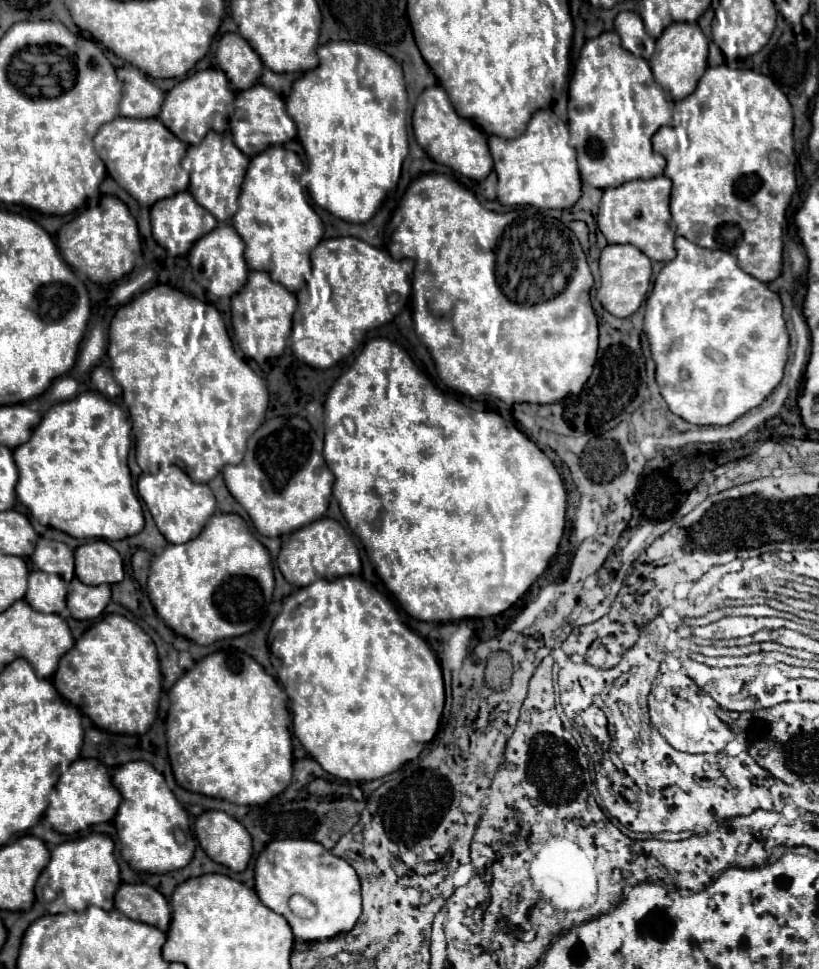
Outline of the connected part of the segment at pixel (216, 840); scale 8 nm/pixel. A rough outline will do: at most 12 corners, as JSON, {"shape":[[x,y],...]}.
{"shape":[[206,811],[194,833],[206,855],[244,871],[252,837],[224,811]]}

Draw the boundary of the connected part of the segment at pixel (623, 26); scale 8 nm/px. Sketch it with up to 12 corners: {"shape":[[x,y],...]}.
{"shape":[[618,13],[614,29],[622,47],[650,59],[654,39],[644,31],[642,17]]}

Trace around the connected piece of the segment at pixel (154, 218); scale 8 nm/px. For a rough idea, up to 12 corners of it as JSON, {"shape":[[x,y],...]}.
{"shape":[[188,191],[158,201],[152,235],[172,257],[218,225]]}

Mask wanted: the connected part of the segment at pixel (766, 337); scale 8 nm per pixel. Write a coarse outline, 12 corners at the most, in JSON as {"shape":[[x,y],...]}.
{"shape":[[676,237],[644,311],[656,383],[730,425],[782,381],[780,297]]}

